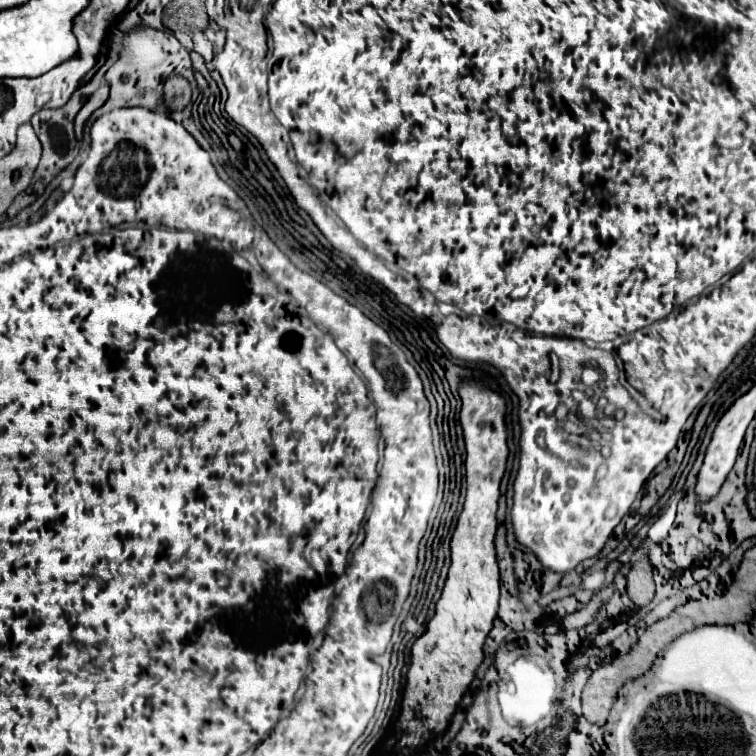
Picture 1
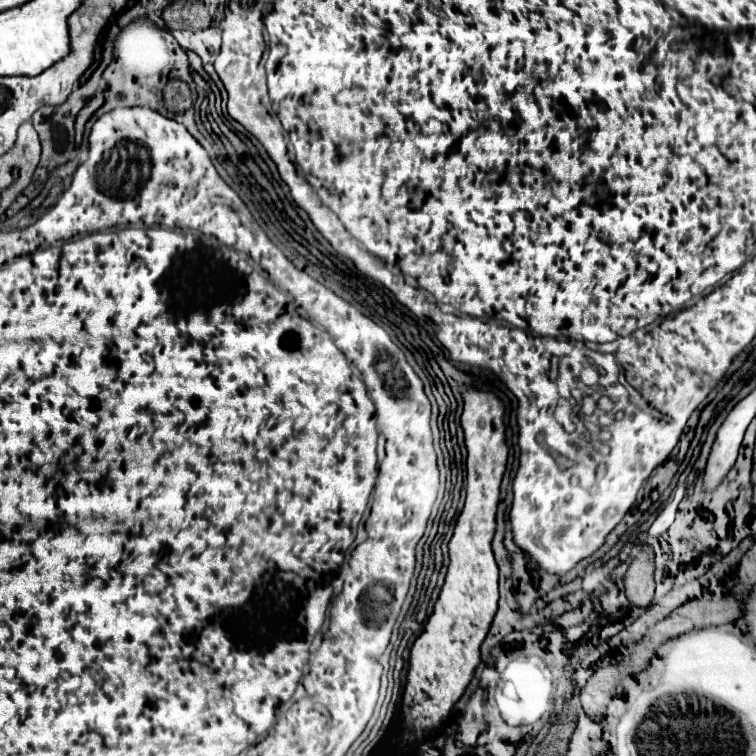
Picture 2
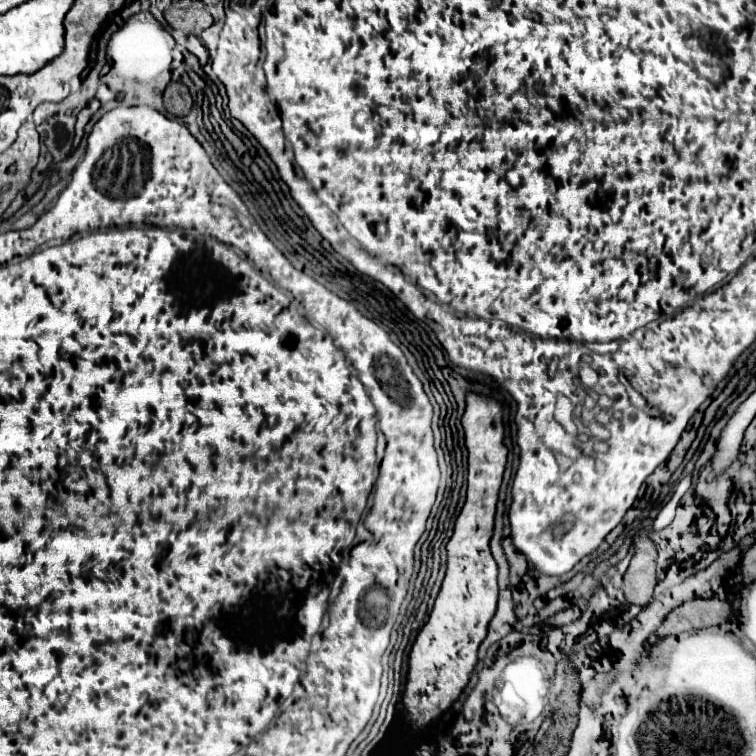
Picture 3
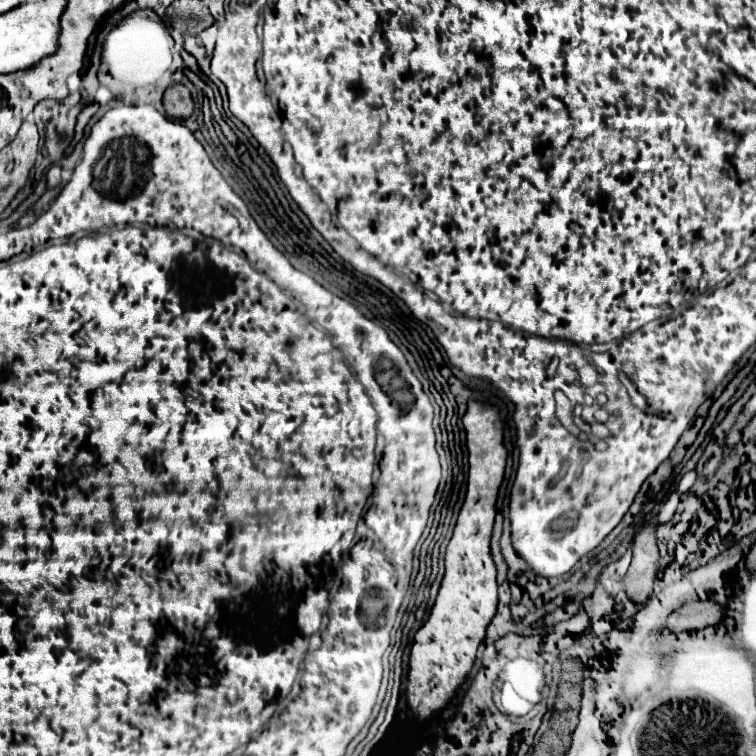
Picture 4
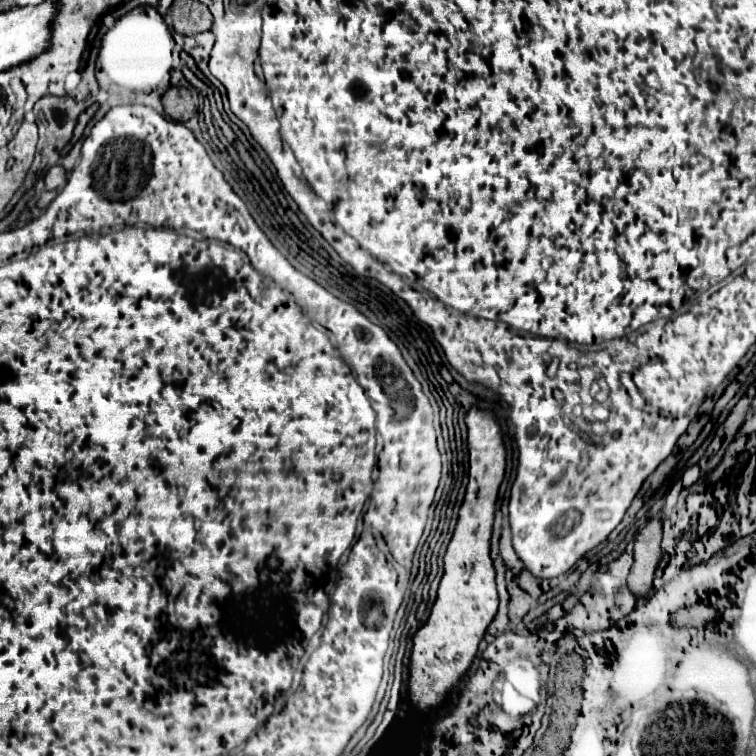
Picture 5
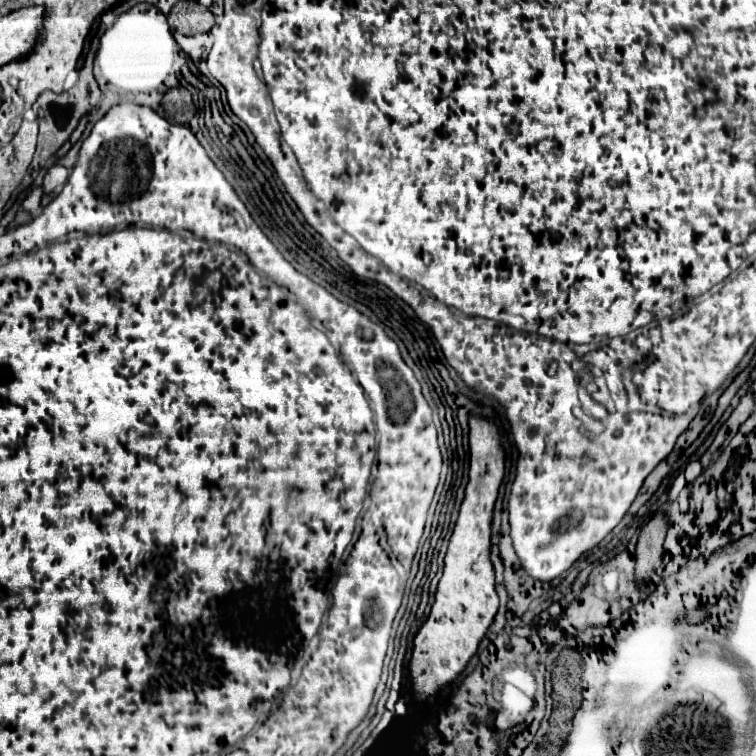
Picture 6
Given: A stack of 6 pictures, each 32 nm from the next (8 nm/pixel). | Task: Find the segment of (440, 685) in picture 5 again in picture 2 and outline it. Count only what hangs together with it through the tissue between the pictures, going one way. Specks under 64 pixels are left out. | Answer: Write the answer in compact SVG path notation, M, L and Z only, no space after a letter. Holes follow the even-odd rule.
M466 390L462 428L467 448L466 504L458 516L454 536L448 544L450 564L434 612L410 650L408 682L402 696L402 724L422 738L426 730L438 728L464 694L472 672L480 662L480 644L498 608L498 566L490 548L500 482L506 470L508 448L504 442L504 404L488 392Z

